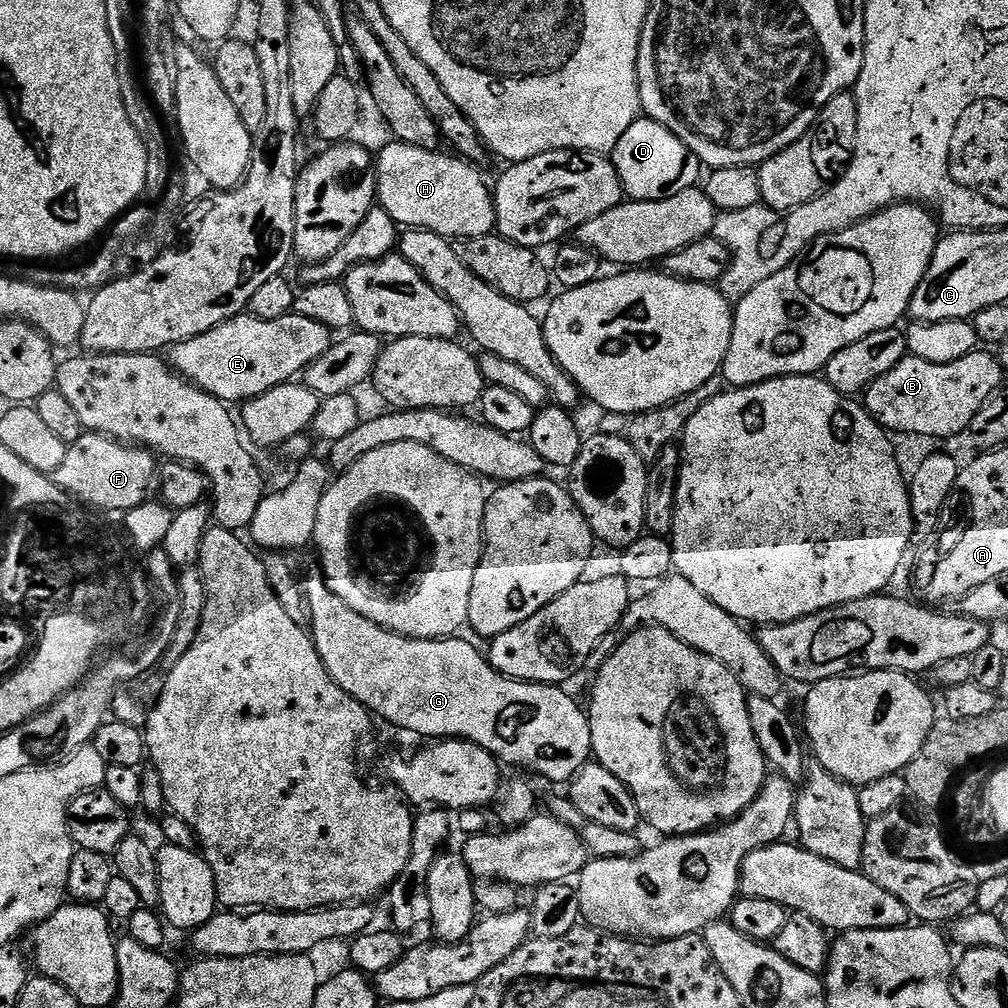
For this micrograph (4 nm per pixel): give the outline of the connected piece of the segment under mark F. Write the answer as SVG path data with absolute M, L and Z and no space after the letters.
M86 434L68 445L62 466L54 473L57 485L72 488L97 504L107 504L105 513L123 514L149 499L148 483L158 472L158 460L147 448L113 440L103 434Z

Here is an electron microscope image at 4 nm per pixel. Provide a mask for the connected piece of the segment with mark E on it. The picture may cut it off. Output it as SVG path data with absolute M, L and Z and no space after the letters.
M241 314L232 320L198 334L198 338L183 340L170 349L170 364L188 383L229 406L253 400L271 388L295 381L334 343L333 329L314 322L314 318L298 315L263 320L251 314Z

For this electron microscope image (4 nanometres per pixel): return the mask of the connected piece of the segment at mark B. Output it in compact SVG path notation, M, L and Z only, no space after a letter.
M977 350L949 364L926 362L909 354L890 374L882 374L882 378L864 389L864 409L892 434L913 432L936 440L948 440L963 432L965 435L971 429L974 414L978 414L992 393L1000 391L1005 383L1006 370L999 359L988 352L991 351Z

